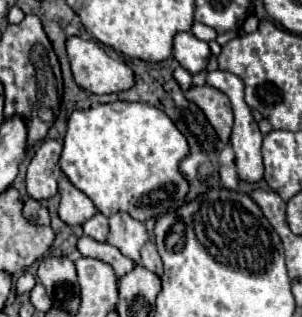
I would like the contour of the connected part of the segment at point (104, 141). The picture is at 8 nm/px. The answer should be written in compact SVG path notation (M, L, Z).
M112 102L98 104L88 110L74 110L68 116L64 148L60 154L60 168L68 176L68 180L78 190L82 190L104 216L122 210L144 222L152 216L160 216L172 210L172 204L180 206L186 200L188 182L178 172L178 164L186 154L186 138L178 132L174 122L162 110L142 102Z

